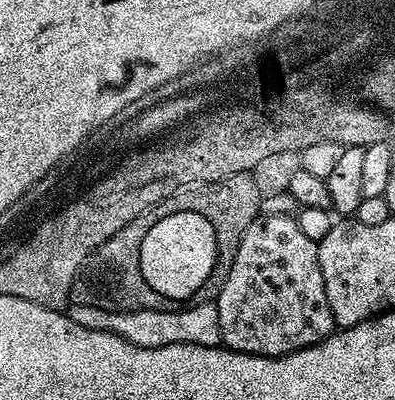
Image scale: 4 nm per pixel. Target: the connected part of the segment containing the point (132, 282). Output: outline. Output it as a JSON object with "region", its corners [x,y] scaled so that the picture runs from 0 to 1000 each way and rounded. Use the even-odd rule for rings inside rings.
{"region":[[[304,560],[294,580],[273,580],[253,610],[233,610],[223,633],[205,643],[175,703],[165,743],[175,755],[203,755],[213,740],[248,740],[251,780],[273,780],[273,790],[316,790],[344,780],[453,780],[466,773],[471,755],[453,743],[428,743],[382,710],[365,683],[365,608],[370,588],[339,580],[324,560]],[[415,743],[415,750],[410,750]],[[415,765],[415,770],[410,770]]]}

